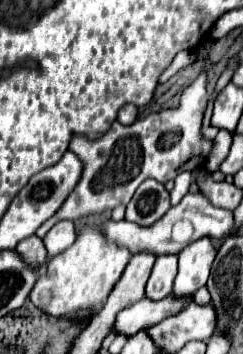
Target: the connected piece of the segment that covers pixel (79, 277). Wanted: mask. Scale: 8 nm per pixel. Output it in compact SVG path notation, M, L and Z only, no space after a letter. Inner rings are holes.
M85 226L71 248L51 258L29 298L39 310L51 316L67 316L79 310L95 310L107 300L113 284L119 280L129 258L131 254L127 248L119 248L115 244L105 242L99 232L99 226Z

